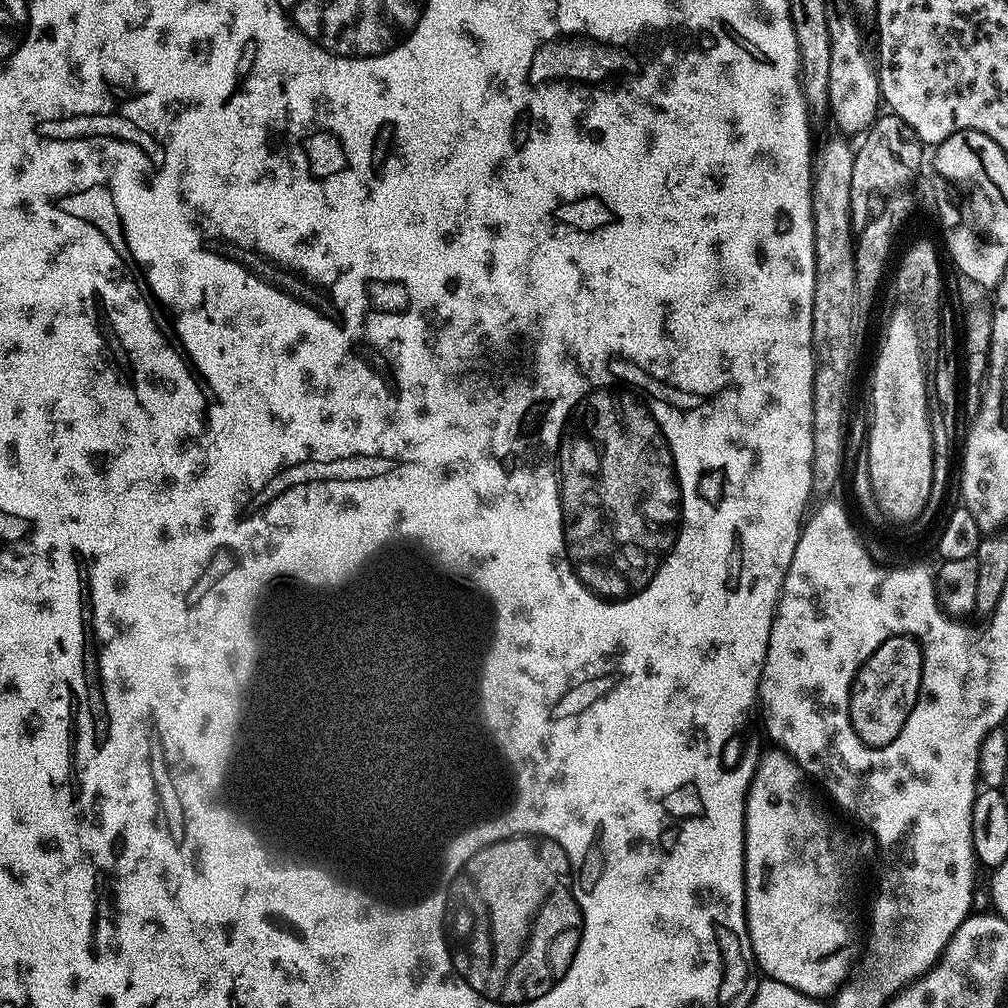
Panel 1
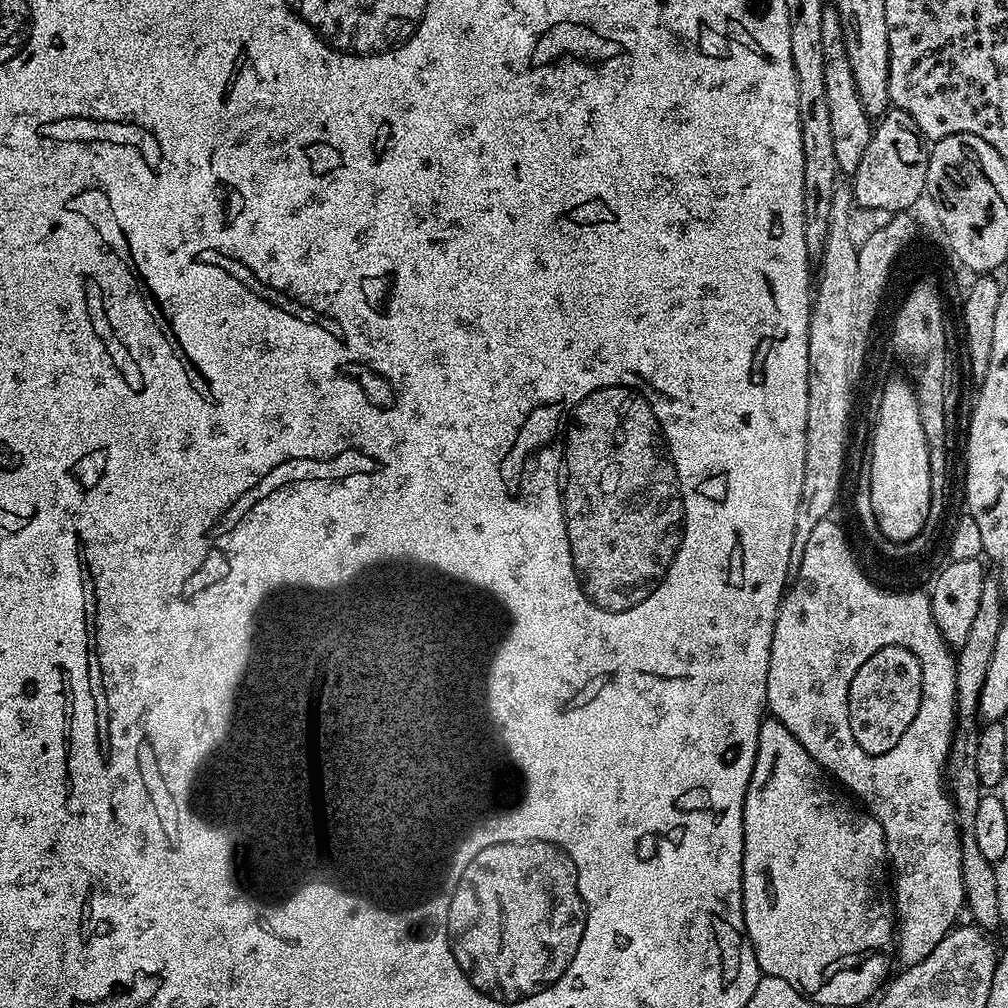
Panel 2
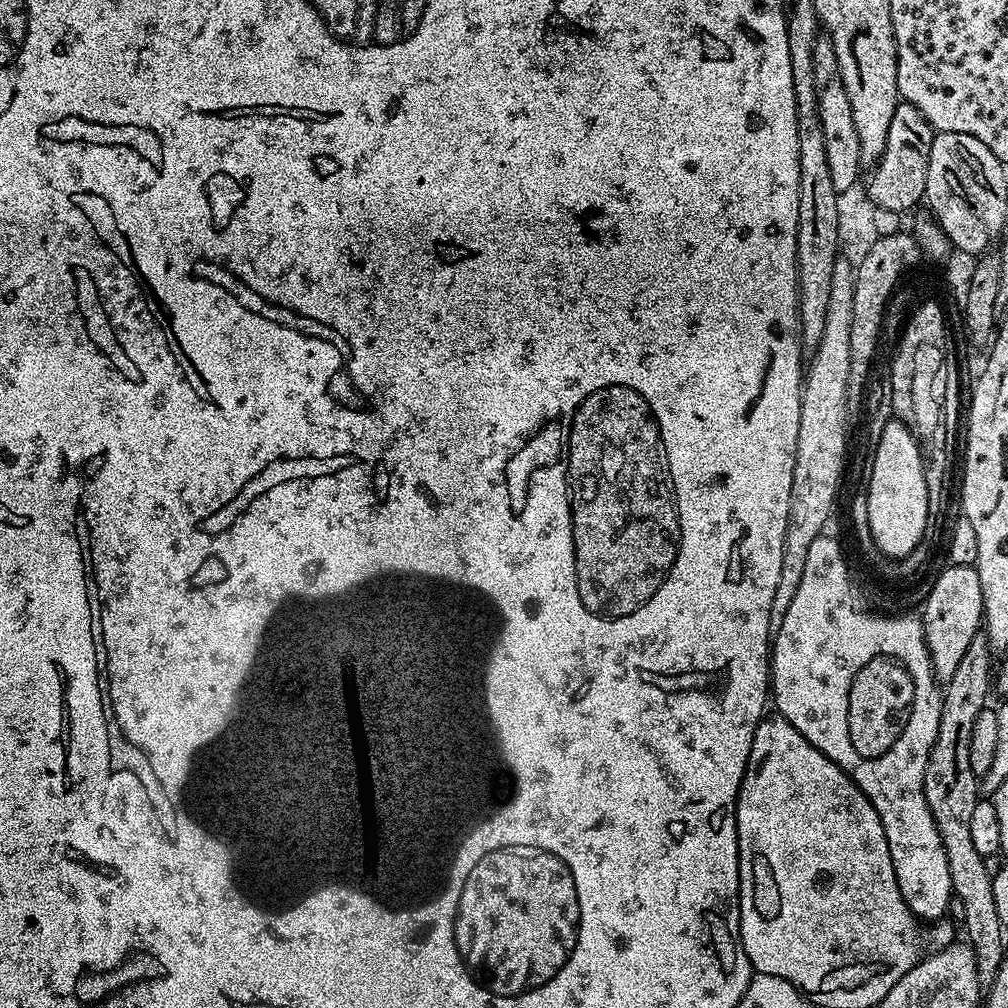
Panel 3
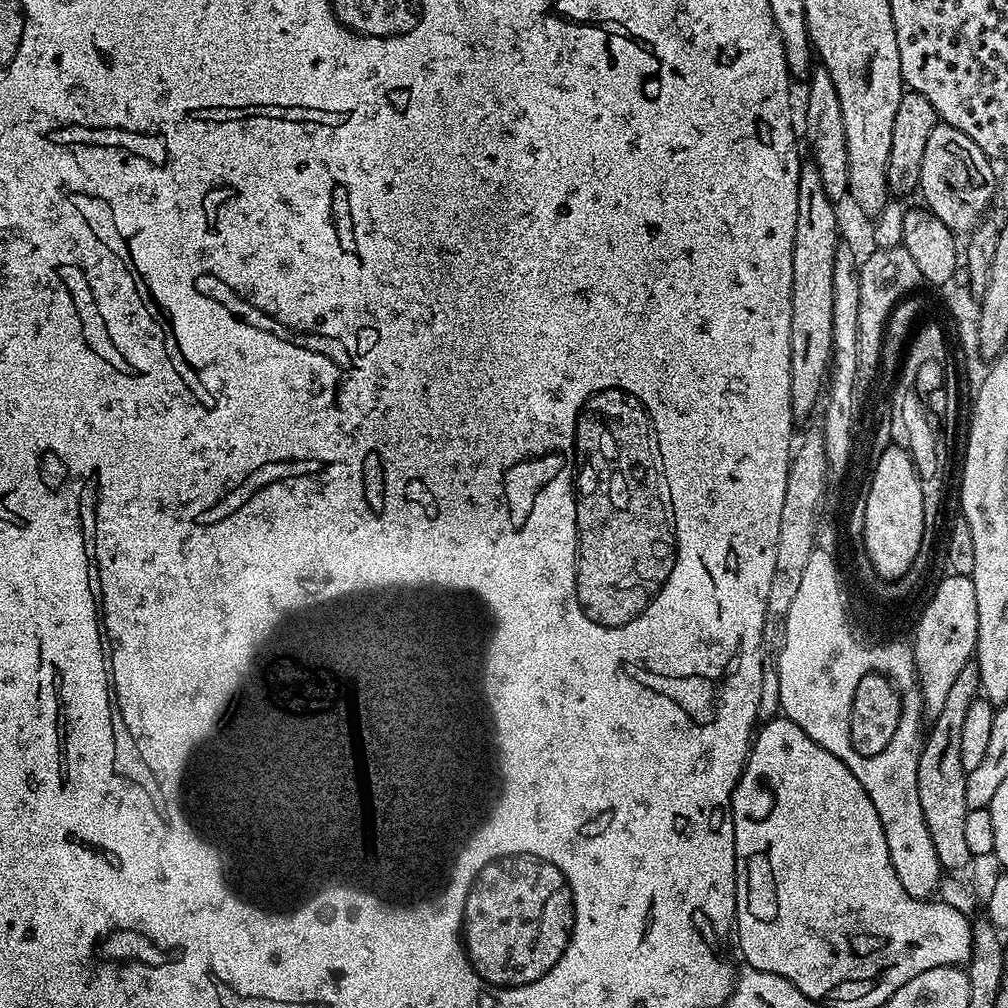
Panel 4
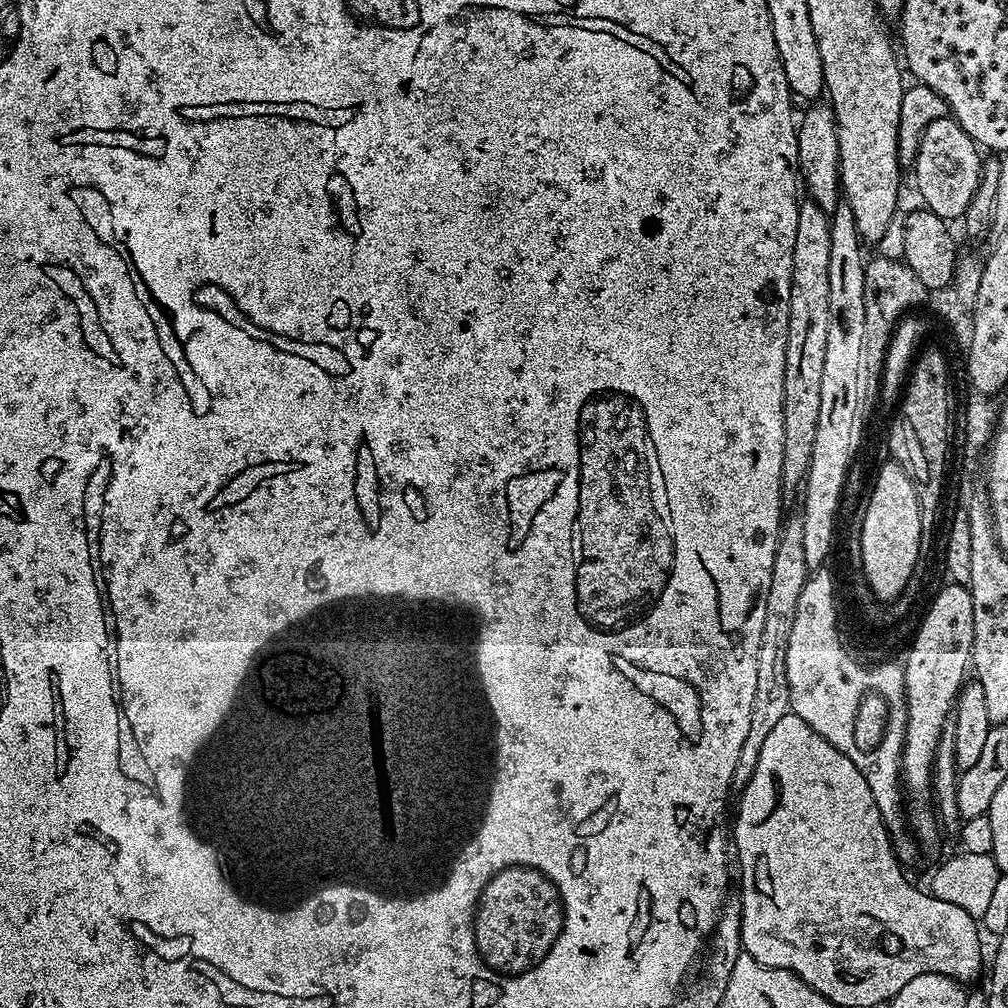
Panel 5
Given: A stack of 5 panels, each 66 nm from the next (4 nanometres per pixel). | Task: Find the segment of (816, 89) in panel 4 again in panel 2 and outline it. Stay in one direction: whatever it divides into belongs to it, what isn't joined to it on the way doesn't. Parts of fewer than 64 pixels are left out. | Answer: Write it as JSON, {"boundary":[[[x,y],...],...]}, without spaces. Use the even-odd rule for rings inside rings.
{"boundary":[[[825,7],[822,14],[822,59],[825,62],[823,67],[823,81],[825,83],[824,101],[827,109],[830,110],[830,131],[834,138],[834,158],[838,160],[840,172],[846,177],[852,178],[858,170],[858,164],[866,151],[867,143],[870,142],[873,123],[870,121],[868,111],[862,106],[862,98],[858,98],[858,86],[854,86],[854,70],[850,70],[850,58],[846,58],[846,42],[844,31],[838,10],[834,7]]]}

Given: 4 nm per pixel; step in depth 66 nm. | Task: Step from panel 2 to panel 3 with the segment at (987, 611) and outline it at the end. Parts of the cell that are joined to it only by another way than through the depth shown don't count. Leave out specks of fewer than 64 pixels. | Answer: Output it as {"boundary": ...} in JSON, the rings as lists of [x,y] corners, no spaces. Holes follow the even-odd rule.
{"boundary":[[[982,634],[976,635],[958,661],[954,674],[946,681],[940,697],[940,721],[938,738],[930,750],[924,775],[924,793],[930,806],[930,814],[938,826],[942,846],[946,850],[946,862],[950,862],[950,878],[955,899],[960,900],[964,911],[964,932],[970,945],[981,985],[990,986],[1006,958],[1004,932],[1006,925],[998,918],[994,903],[992,875],[989,861],[974,847],[970,834],[970,813],[978,799],[978,778],[970,770],[970,734],[974,734],[974,718],[989,707],[988,691],[994,688],[994,658],[988,640]]]}

